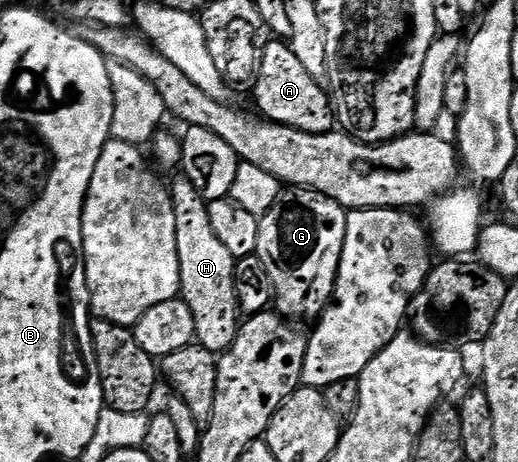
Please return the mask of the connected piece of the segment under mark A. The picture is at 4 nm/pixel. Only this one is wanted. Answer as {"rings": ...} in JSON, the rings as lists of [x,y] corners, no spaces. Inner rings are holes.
{"rings":[[[269,41],[266,45],[262,69],[256,78],[254,90],[257,107],[255,110],[269,123],[281,123],[299,131],[319,135],[337,126],[336,112],[329,92],[321,83],[314,81],[314,77],[310,77],[302,61],[294,57],[292,48],[287,42]]]}

